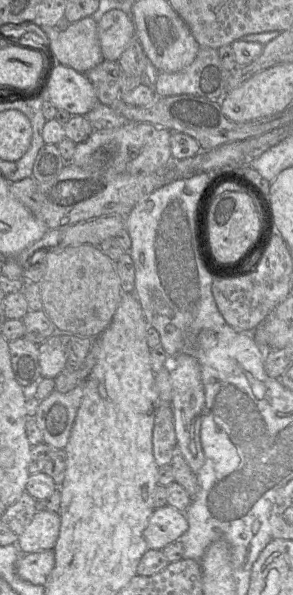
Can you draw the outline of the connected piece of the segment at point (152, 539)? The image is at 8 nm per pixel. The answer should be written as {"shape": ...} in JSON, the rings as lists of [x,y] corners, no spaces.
{"shape":[[[165,505],[155,508],[144,529],[143,536],[148,549],[162,550],[177,541],[188,529],[185,512]]]}

